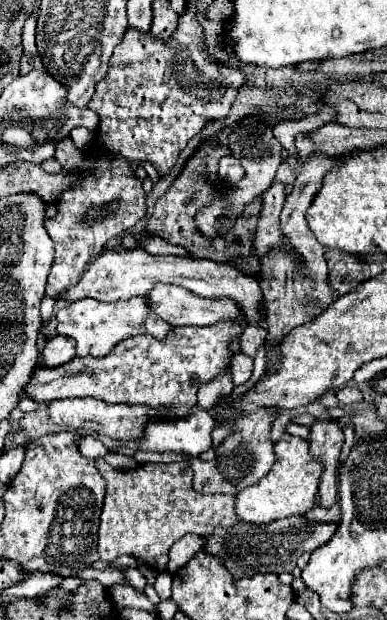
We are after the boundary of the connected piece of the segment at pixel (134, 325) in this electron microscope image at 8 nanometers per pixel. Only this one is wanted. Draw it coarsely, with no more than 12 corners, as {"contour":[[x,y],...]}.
{"contour":[[147,298],[71,302],[57,334],[77,356],[107,356],[121,340],[173,330]]}

